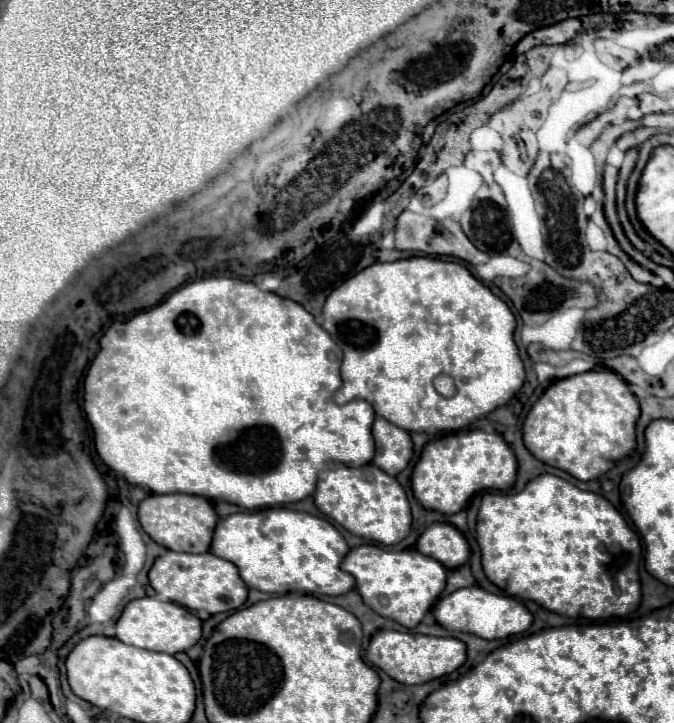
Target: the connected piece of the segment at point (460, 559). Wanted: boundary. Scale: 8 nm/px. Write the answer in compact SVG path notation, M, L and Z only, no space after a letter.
M432 523L418 539L416 549L422 555L428 555L440 561L444 567L454 569L468 561L470 549L466 539L458 529L446 523Z

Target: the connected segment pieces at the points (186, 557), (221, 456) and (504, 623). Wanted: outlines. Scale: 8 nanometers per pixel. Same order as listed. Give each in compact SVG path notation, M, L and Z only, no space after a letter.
M166 551L162 557L154 561L148 577L150 585L162 599L188 607L192 611L208 611L210 615L236 611L244 605L248 597L248 587L240 579L238 567L222 557L214 557L214 553L192 555Z
M200 279L170 293L160 305L136 313L128 323L112 323L112 327L100 339L100 351L94 357L84 381L84 411L94 427L98 455L110 469L122 473L128 483L148 487L152 493L190 493L212 501L226 499L228 503L244 509L274 507L282 503L296 503L312 495L320 469L358 467L370 463L374 457L372 423L376 415L370 403L354 399L348 405L338 405L334 401L334 393L342 385L340 365L342 349L338 349L332 337L300 303L278 297L276 293L260 291L254 283L238 279Z
M476 585L458 589L442 599L438 599L432 613L442 627L446 627L450 631L472 633L472 635L478 635L482 639L504 639L510 635L524 633L532 625L532 615L524 603L520 603L514 597L488 593Z

